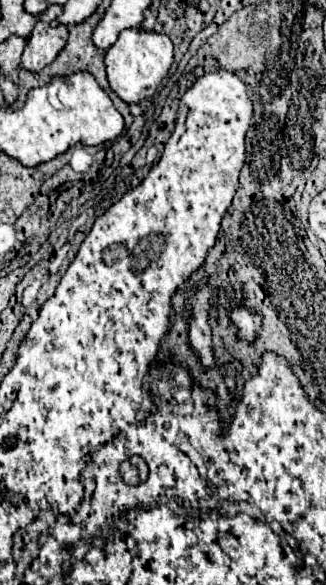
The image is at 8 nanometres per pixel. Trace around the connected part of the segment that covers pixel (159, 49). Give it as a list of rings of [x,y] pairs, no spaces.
[[[132,28],[132,30],[124,30],[120,34],[118,42],[112,48],[108,48],[104,64],[106,64],[110,88],[126,104],[138,104],[156,92],[158,84],[162,82],[162,78],[170,70],[172,60],[174,60],[174,46],[166,34],[146,32],[142,28]]]

